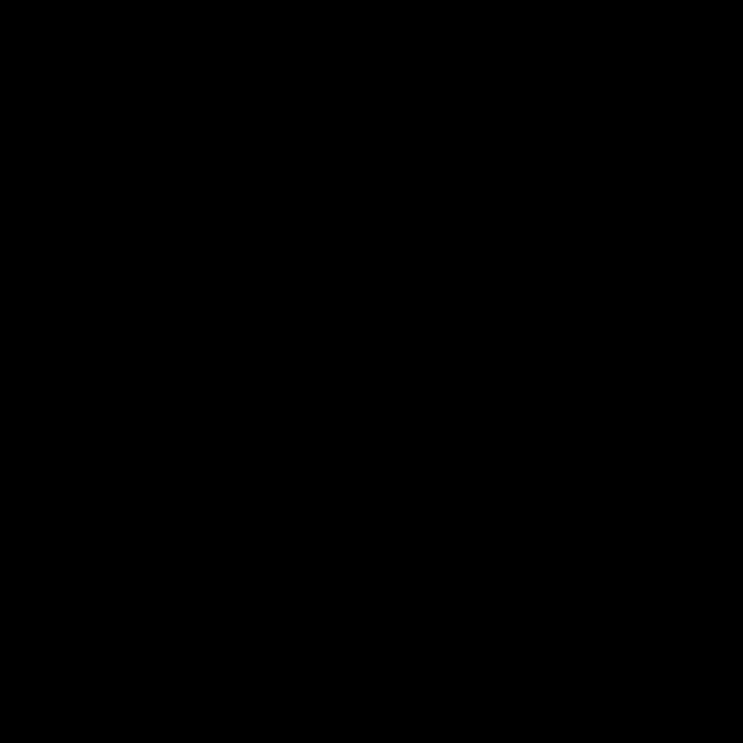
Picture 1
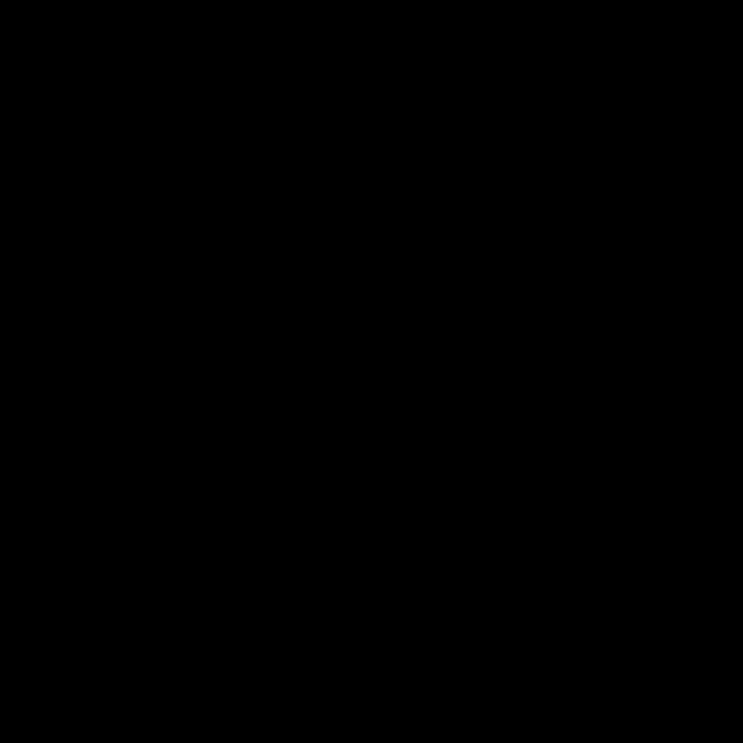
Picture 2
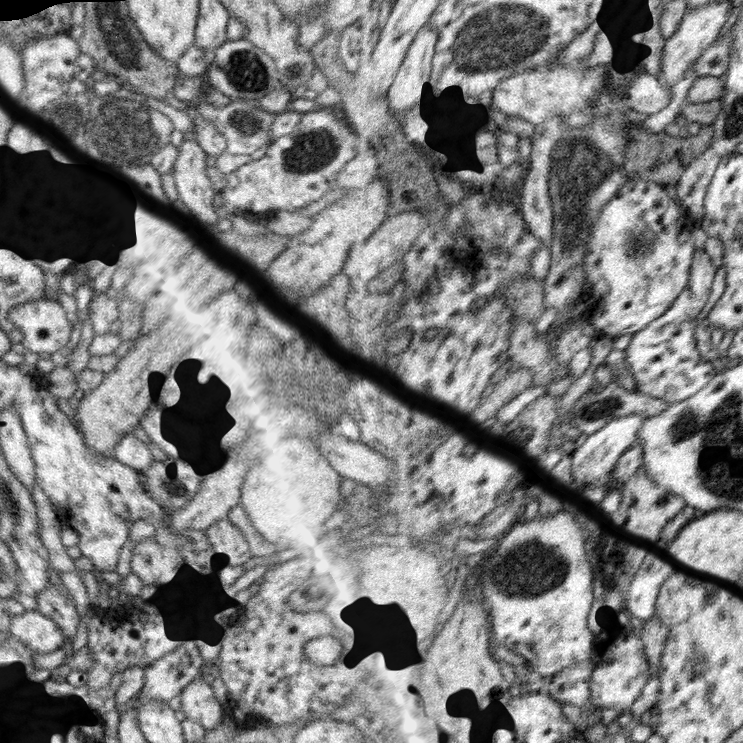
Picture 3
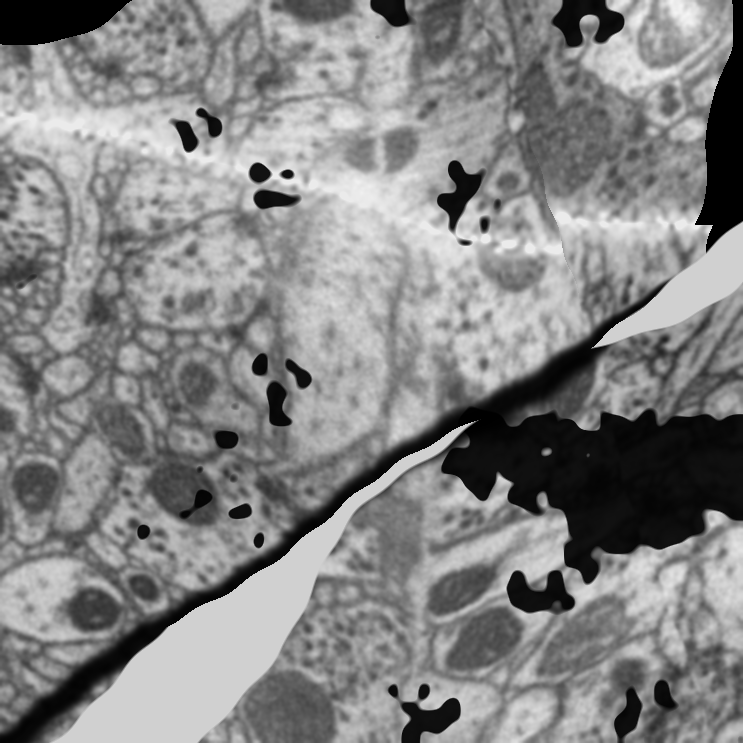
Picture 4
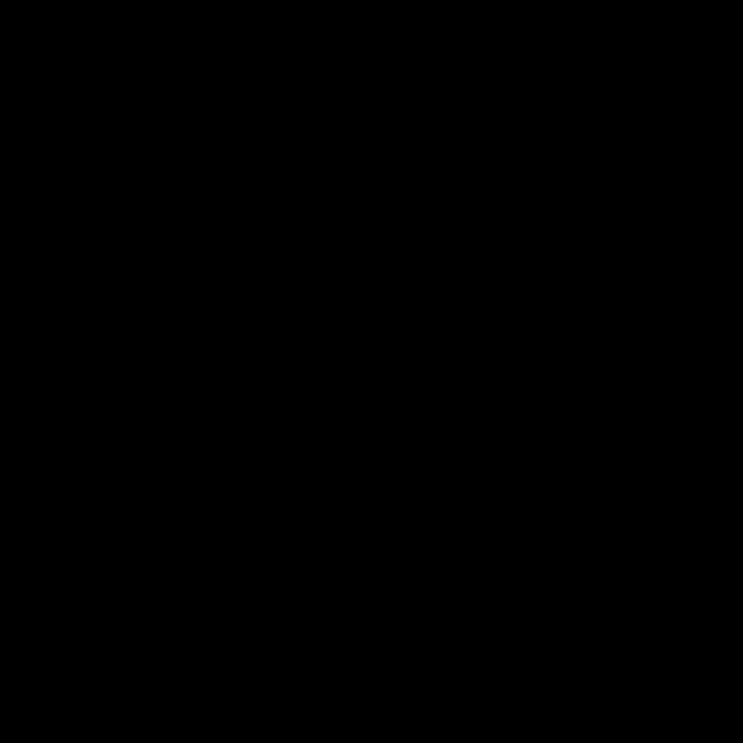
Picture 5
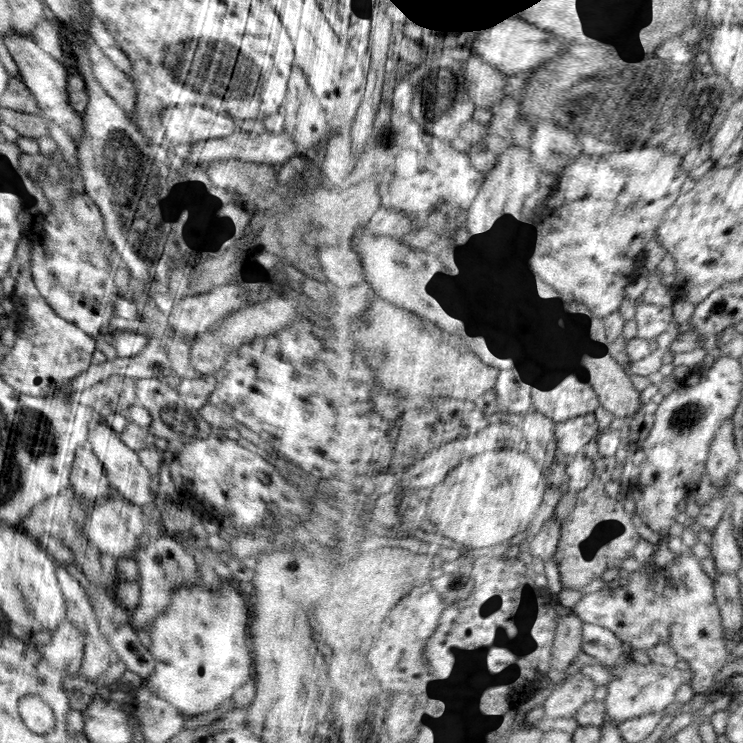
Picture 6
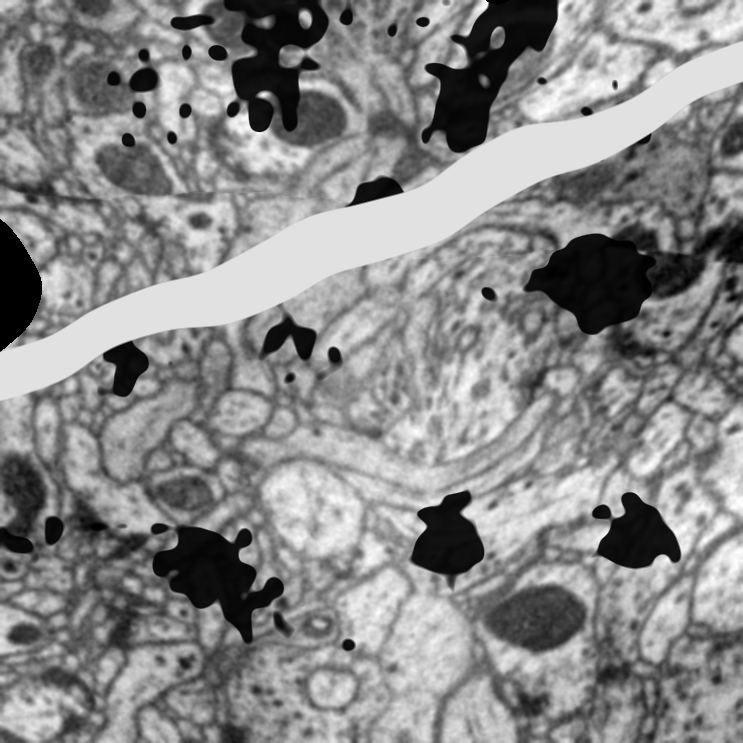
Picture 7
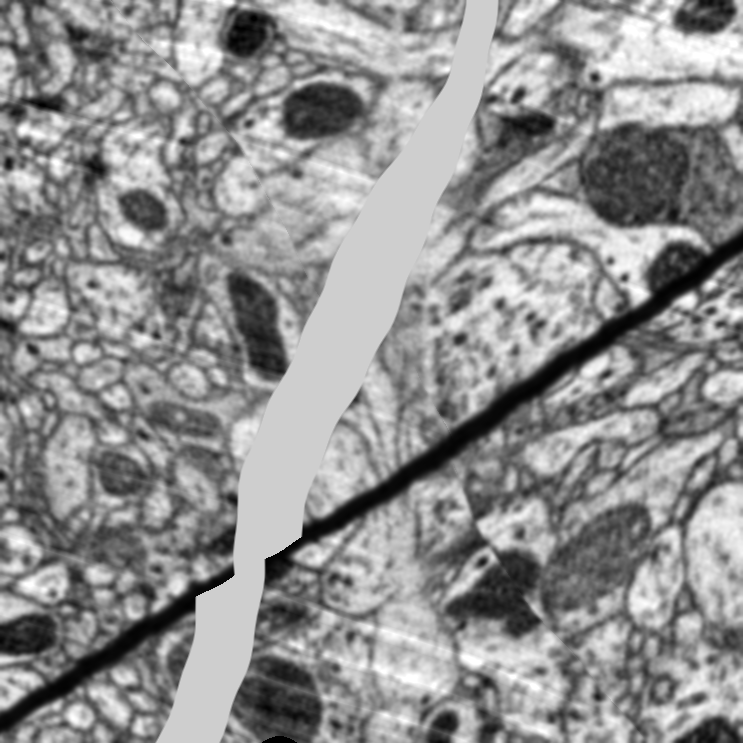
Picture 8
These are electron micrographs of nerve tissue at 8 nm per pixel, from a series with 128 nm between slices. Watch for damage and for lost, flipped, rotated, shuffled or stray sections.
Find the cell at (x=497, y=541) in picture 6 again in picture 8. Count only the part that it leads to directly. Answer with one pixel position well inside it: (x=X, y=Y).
(x=339, y=487)

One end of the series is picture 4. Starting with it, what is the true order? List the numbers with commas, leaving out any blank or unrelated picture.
4, 8, 7, 3, 6

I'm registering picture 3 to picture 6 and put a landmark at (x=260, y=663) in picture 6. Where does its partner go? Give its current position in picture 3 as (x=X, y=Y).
(x=490, y=631)

